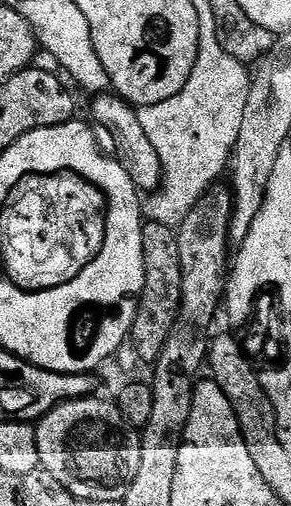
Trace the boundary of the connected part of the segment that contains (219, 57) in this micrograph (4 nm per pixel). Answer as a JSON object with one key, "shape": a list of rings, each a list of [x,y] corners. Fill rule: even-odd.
{"shape":[[[200,26],[197,61],[185,89],[169,97],[169,101],[138,108],[145,137],[151,135],[149,139],[155,139],[153,149],[159,147],[157,157],[163,155],[159,165],[167,163],[167,191],[162,191],[163,199],[157,199],[153,194],[149,199],[150,218],[156,224],[160,219],[167,219],[163,227],[178,228],[175,219],[182,223],[191,212],[187,203],[198,203],[212,190],[214,183],[211,182],[222,171],[224,174],[228,170],[231,152],[235,150],[241,133],[245,105],[249,101],[253,75],[249,67],[247,71],[247,65],[244,60],[234,59],[223,48],[218,34],[210,26]],[[151,111],[155,111],[155,115],[151,115]]]}

